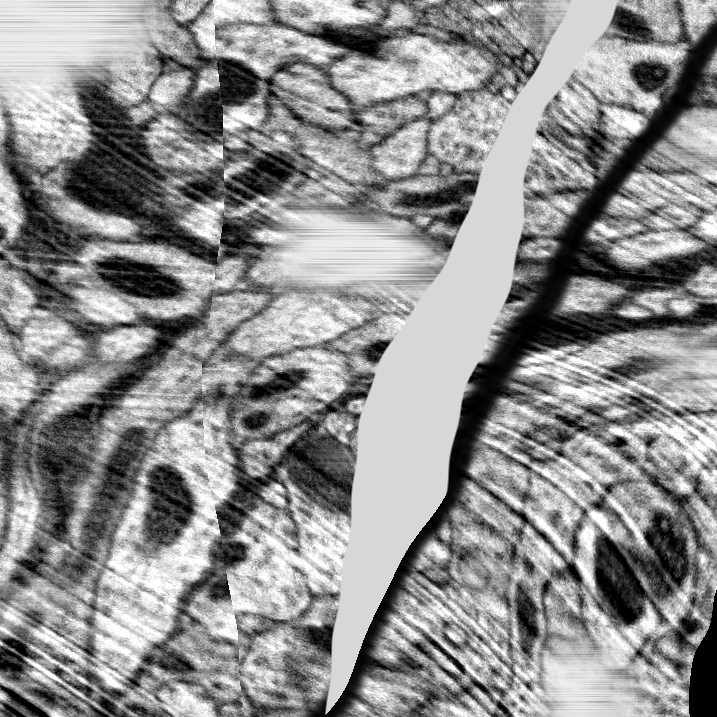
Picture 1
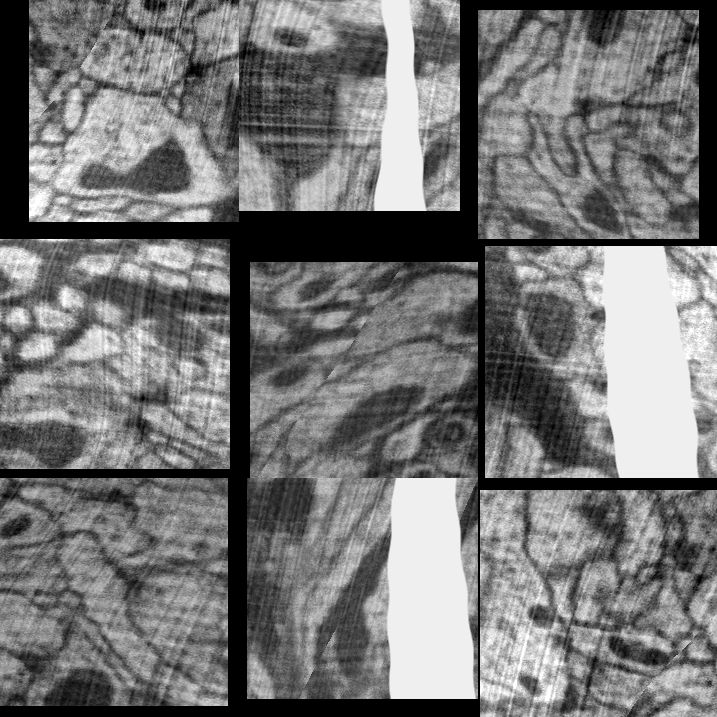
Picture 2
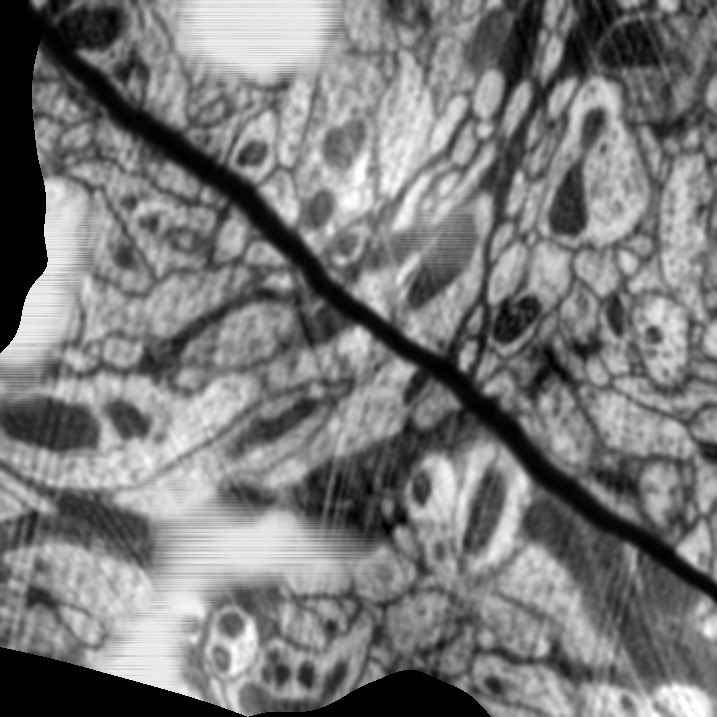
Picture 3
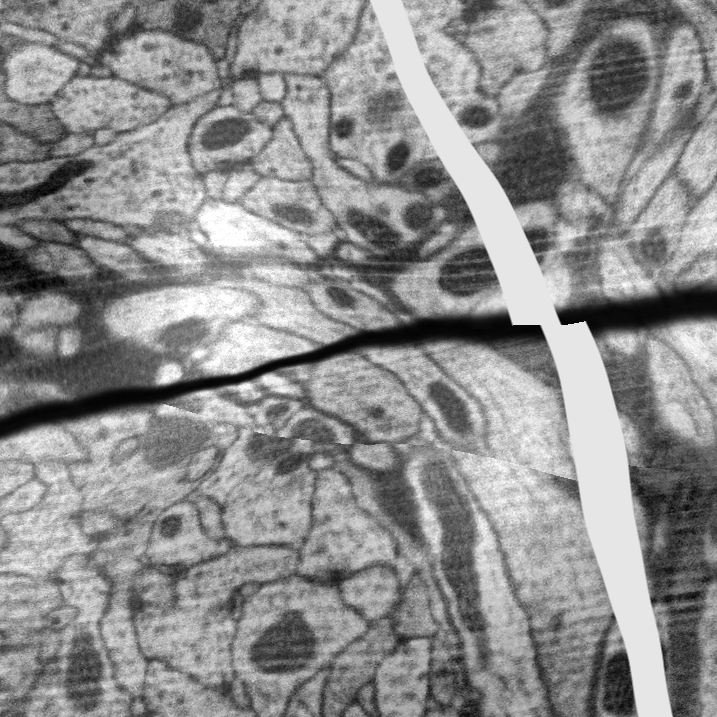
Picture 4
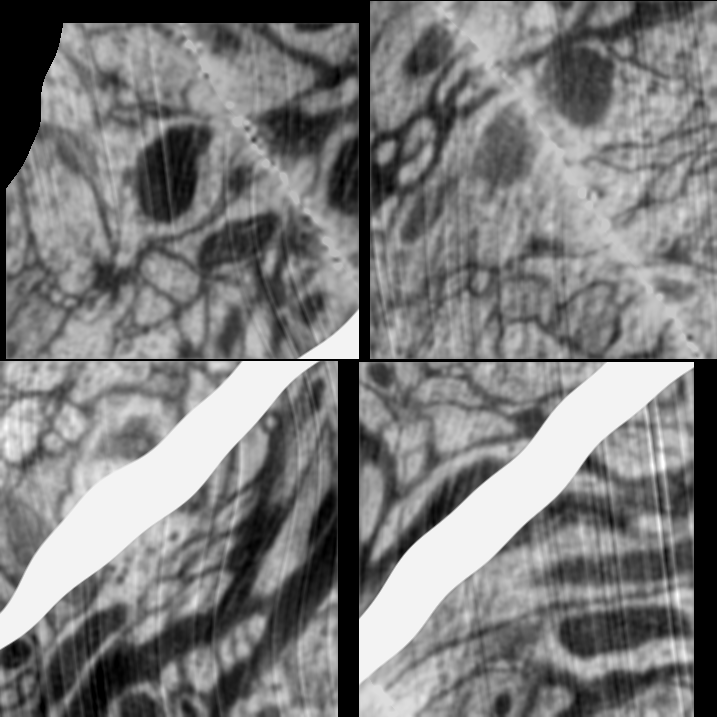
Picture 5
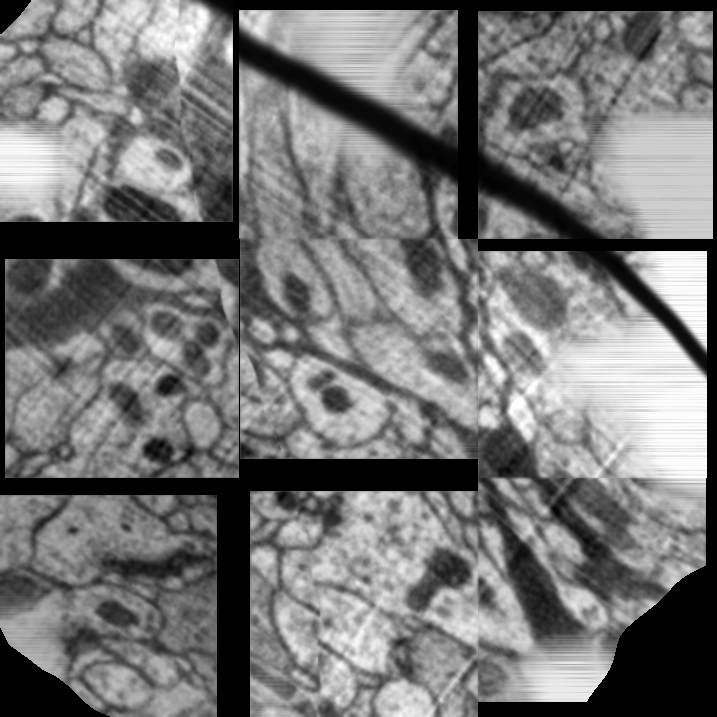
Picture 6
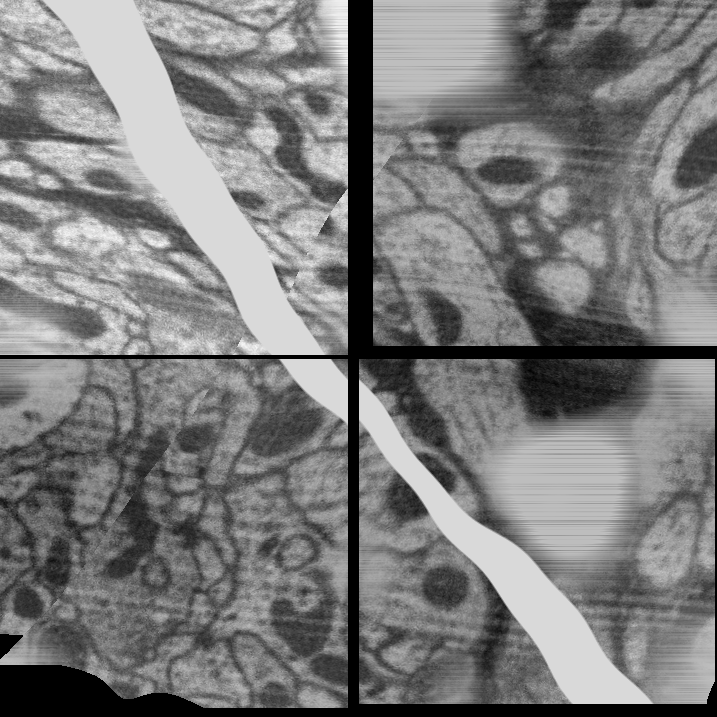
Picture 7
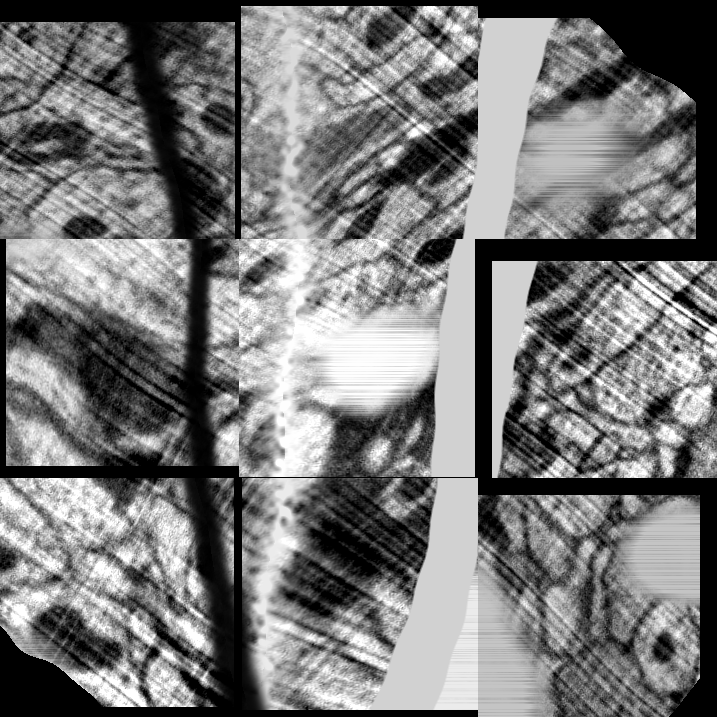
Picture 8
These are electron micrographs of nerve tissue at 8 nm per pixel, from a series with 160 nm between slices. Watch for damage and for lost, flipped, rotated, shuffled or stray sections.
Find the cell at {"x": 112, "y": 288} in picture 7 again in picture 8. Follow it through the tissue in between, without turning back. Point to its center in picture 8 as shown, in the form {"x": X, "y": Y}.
{"x": 353, "y": 87}

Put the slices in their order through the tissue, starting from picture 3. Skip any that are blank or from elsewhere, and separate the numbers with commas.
3, 2, 6, 4, 5, 1, 8, 7

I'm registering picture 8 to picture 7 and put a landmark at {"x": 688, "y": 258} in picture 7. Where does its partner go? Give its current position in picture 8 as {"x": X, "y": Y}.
{"x": 182, "y": 557}

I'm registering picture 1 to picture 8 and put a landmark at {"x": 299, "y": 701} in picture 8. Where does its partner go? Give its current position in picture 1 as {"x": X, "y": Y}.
{"x": 27, "y": 107}

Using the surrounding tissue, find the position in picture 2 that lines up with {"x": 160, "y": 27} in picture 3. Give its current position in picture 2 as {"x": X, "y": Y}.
{"x": 83, "y": 652}

